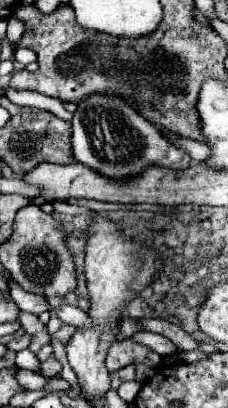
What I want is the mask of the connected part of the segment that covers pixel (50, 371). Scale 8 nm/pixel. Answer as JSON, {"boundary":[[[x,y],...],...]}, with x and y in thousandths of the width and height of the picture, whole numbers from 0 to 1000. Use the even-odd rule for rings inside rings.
{"boundary":[[[224,868],[197,887],[180,887],[180,907],[171,907],[197,926],[232,926],[232,922],[259,922],[268,912],[268,887],[241,877],[241,868]]]}

